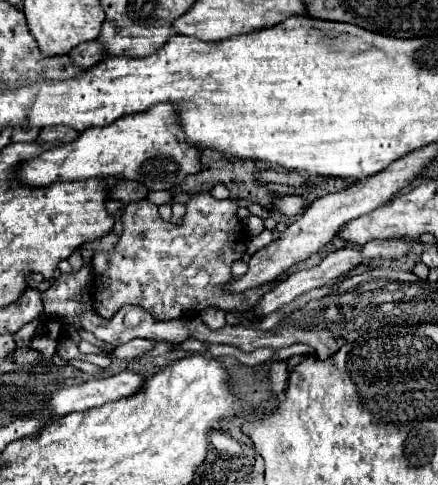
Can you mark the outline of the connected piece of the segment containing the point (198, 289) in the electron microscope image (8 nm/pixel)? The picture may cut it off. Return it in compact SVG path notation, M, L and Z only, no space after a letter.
M208 191L194 193L190 203L186 205L186 215L180 225L172 225L160 219L158 207L150 201L136 201L126 205L126 211L122 215L124 233L112 253L96 253L92 259L94 273L96 273L96 287L94 287L94 311L108 319L112 317L120 307L124 305L140 305L144 307L154 319L178 319L178 317L196 317L202 309L208 307L222 307L226 311L240 309L242 313L248 313L264 293L272 291L274 285L284 281L288 273L278 277L278 281L272 281L270 285L262 285L256 289L248 289L242 293L230 293L224 287L234 279L232 275L232 263L240 261L240 257L246 251L246 231L242 221L238 219L238 203L234 197L228 199L214 199Z

